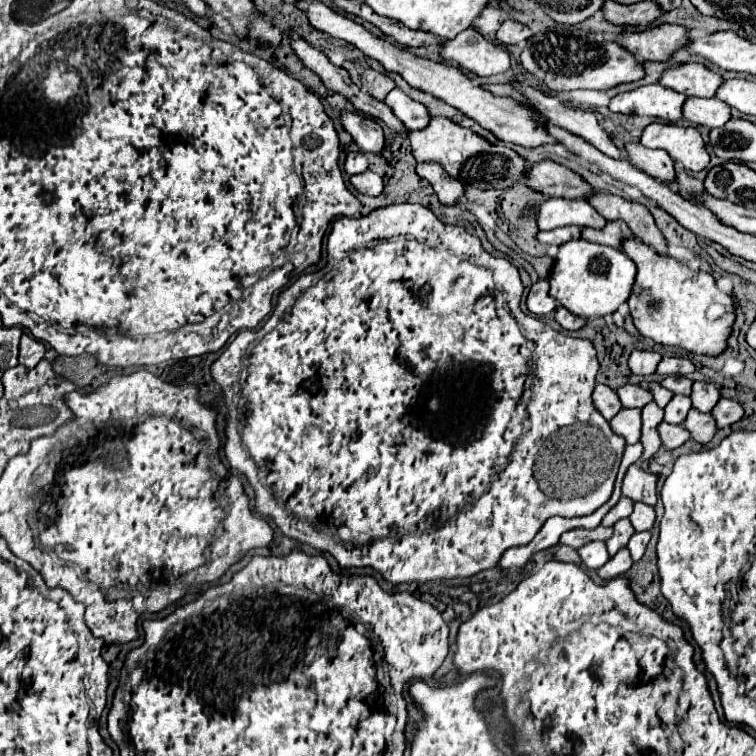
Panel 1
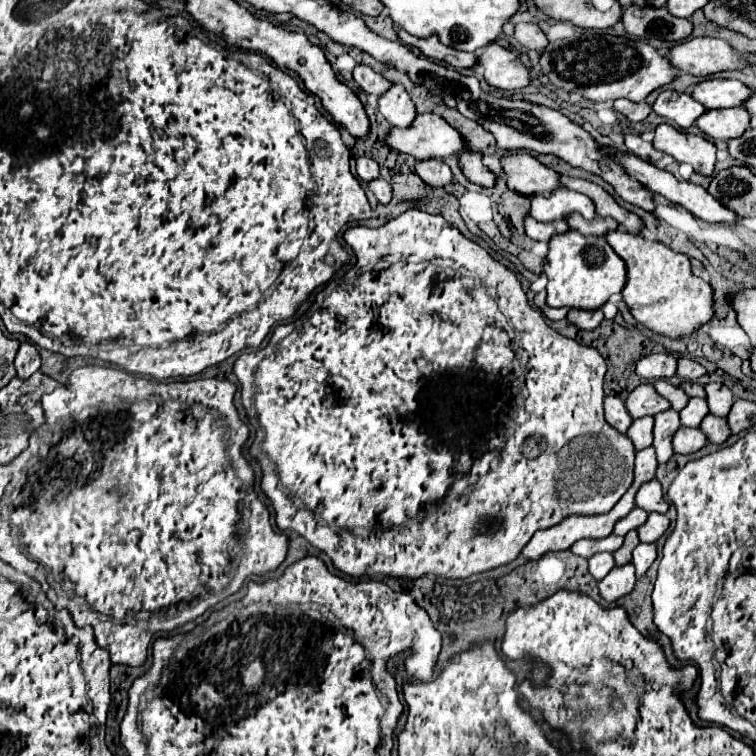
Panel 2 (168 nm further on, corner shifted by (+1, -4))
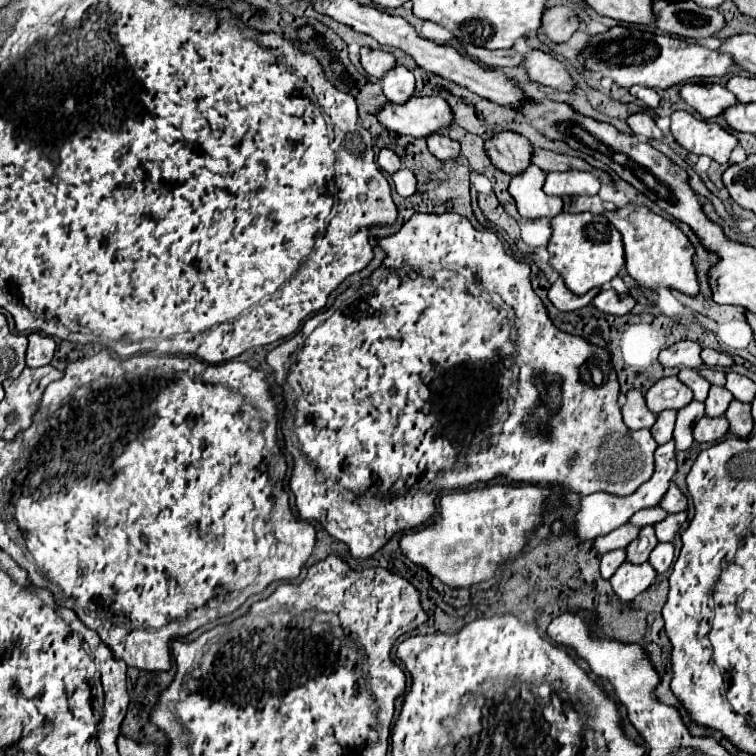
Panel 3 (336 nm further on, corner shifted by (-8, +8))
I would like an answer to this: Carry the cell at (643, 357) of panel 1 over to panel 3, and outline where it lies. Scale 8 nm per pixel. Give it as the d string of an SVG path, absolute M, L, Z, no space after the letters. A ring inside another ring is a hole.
M682 340L672 344L670 348L660 352L660 364L662 366L686 366L686 368L700 368L704 362L700 358L702 346L690 340Z

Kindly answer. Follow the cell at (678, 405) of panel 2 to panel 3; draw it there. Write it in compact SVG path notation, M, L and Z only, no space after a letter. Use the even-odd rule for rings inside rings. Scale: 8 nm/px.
M682 368L680 374L678 374L678 378L680 378L680 380L694 392L694 400L700 400L700 402L706 400L708 390L710 390L712 384L708 384L708 380L704 380L704 378L698 374L698 370Z

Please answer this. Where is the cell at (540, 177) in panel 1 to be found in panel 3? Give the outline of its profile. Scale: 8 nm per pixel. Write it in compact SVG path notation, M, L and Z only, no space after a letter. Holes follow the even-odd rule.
M508 130L486 140L484 150L498 170L512 176L524 172L532 158L532 144L524 136Z

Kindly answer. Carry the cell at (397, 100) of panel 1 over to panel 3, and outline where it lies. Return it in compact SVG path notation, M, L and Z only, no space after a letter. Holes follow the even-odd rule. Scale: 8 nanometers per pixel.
M394 66L384 74L382 88L390 102L402 104L414 94L414 74L404 66Z

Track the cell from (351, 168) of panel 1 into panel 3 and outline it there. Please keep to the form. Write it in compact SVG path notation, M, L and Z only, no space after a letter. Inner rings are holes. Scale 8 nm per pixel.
M384 148L384 150L378 154L378 164L380 164L388 174L394 174L394 172L398 172L398 170L402 168L400 158L398 158L392 150L388 150L388 148Z

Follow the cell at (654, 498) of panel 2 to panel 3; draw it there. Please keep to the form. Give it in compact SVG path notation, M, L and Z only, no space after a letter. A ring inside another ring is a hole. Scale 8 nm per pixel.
M672 482L670 484L670 490L666 492L666 496L662 498L660 506L668 512L668 514L674 514L674 512L684 512L688 508L688 500L686 496L680 492L680 488Z

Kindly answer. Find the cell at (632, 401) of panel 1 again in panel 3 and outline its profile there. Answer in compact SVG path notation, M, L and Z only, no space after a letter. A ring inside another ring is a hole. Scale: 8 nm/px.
M678 376L662 378L658 380L648 392L646 392L646 404L654 414L660 414L662 410L680 410L684 404L690 404L694 398L692 390L684 386Z

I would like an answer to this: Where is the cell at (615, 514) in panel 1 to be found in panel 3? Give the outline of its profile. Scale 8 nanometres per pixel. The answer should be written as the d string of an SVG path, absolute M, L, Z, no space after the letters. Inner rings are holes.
M654 506L654 508L646 508L646 510L636 512L636 514L630 518L630 524L638 526L638 528L644 528L644 526L654 526L654 524L662 522L666 516L668 516L668 514L664 512L664 508Z

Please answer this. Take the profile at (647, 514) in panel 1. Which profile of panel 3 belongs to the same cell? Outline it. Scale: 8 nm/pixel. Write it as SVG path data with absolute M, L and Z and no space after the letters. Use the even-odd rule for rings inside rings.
M686 512L680 514L668 514L666 520L662 520L660 524L656 524L656 536L660 542L672 542L676 532L680 530L680 526L686 522Z

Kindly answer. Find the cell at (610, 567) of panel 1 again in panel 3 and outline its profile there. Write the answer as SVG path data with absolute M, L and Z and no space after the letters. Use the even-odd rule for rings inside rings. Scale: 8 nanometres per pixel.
M624 562L616 570L616 574L610 578L610 584L612 584L612 590L618 594L620 600L630 602L638 594L648 590L650 584L654 582L654 578L656 578L656 572L648 562L638 564L638 566L630 564L630 562Z

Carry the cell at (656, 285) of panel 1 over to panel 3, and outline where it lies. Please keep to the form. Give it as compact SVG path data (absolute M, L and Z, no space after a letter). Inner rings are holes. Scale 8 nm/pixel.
M638 204L628 218L624 218L624 206L616 208L612 212L604 212L604 216L618 228L624 240L624 260L628 274L646 288L674 288L682 294L696 296L698 294L698 280L696 280L696 268L692 264L694 246L686 238L686 234L670 220L654 214L648 206Z

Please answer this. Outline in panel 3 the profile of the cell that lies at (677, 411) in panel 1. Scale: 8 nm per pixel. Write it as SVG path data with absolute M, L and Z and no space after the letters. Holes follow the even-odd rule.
M712 386L710 394L706 398L706 416L724 416L724 412L728 410L730 402L734 400L734 396L720 386Z

